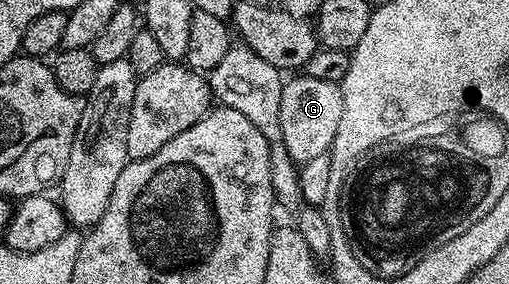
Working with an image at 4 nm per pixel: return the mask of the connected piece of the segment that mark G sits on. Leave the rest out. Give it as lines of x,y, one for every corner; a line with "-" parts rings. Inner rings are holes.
307,76
289,77
282,88
280,119
282,140
293,162
303,164
314,160
314,156
329,153
332,149
334,132
338,132
338,120
342,120
342,96
339,85

